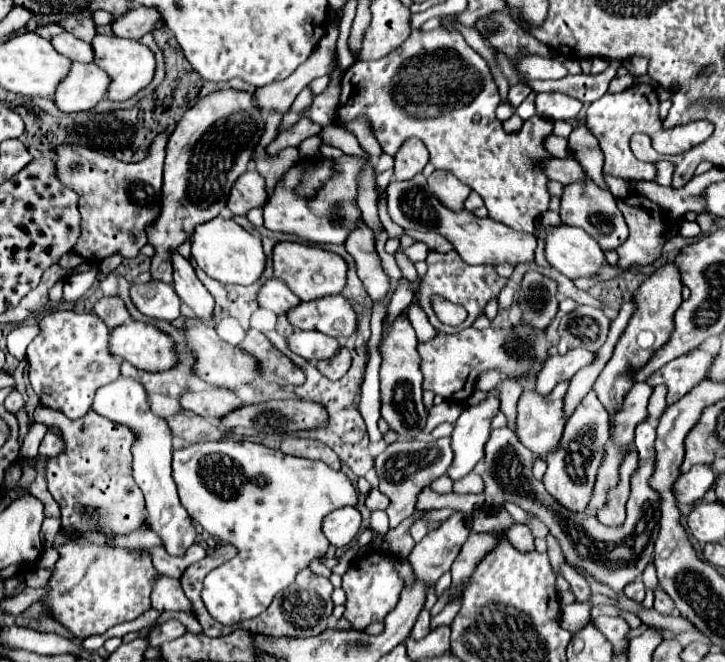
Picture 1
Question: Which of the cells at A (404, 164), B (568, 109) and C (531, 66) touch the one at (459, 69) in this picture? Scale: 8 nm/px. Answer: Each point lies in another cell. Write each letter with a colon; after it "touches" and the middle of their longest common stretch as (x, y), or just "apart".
A: touches (422, 143)
B: touches (543, 117)
C: apart

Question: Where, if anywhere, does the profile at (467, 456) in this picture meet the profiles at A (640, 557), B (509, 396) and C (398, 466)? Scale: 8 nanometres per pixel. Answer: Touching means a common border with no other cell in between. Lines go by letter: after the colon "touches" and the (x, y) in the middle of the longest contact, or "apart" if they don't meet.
A: touches (485, 444)
B: touches (498, 399)
C: touches (452, 455)

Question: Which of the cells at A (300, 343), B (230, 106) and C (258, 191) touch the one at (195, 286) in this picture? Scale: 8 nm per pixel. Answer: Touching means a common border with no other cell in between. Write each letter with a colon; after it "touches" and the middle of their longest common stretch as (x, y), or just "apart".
A: apart
B: touches (172, 264)
C: apart

